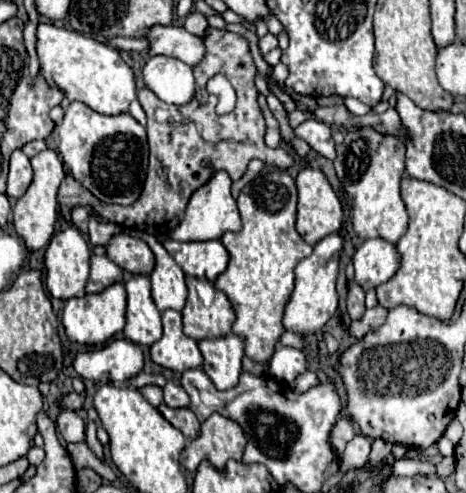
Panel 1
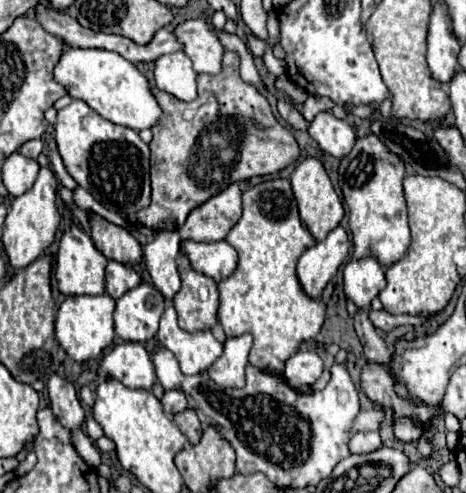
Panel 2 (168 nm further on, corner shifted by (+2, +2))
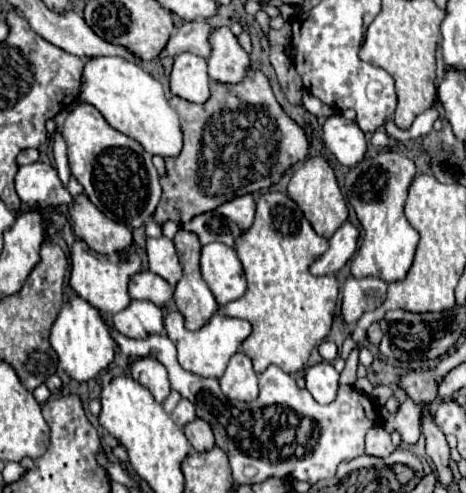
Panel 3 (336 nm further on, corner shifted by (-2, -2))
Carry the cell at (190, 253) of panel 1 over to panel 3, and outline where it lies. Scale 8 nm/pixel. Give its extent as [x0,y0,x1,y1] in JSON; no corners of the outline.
[201,242,247,306]

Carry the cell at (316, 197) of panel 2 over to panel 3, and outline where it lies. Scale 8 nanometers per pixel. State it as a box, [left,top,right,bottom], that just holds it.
[287,156,347,238]

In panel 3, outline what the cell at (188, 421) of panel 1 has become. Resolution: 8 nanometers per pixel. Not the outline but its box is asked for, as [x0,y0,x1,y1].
[185,418,215,452]

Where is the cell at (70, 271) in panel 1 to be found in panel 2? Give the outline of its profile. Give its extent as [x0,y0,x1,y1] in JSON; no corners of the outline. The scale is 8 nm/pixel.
[55,226,107,294]

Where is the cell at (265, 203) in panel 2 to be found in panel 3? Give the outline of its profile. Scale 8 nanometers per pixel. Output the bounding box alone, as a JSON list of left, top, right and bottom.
[221,192,337,374]

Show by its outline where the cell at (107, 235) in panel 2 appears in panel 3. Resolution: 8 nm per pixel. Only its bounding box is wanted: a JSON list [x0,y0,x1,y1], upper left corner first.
[69,194,133,254]

